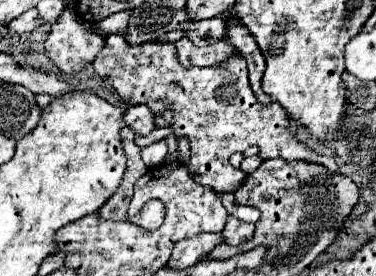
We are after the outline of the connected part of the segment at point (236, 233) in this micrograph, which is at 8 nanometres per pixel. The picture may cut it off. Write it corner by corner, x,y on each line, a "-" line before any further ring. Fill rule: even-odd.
228,215
228,223
226,223
226,227
224,227
224,231
220,235
224,237
224,241
228,245
240,245
240,243
252,239
252,233
254,233
252,223
244,223
244,221

